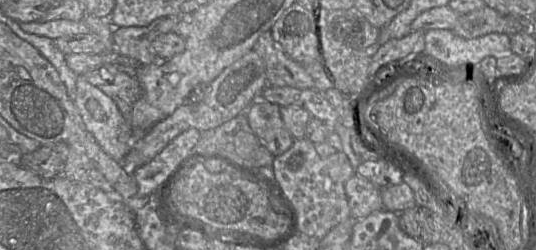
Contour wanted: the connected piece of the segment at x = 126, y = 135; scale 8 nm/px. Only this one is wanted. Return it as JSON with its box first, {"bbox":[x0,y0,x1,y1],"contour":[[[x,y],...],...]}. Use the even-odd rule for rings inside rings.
{"bbox":[74,74,133,162],"contour":[[[80,74],[77,76],[74,103],[86,129],[101,148],[114,160],[123,162],[131,149],[133,132],[114,99]],[[89,99],[95,99],[101,105],[105,112],[103,120],[94,119],[87,110],[86,102]]]}

